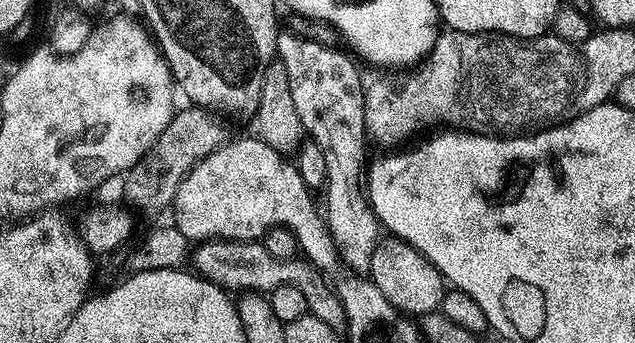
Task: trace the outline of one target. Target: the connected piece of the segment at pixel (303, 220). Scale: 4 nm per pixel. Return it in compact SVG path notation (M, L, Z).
M255 135L240 137L234 141L226 143L221 149L215 149L209 157L188 170L182 179L174 202L176 229L182 231L182 235L192 243L217 239L259 242L269 230L287 230L296 237L299 252L308 256L307 264L315 265L325 275L331 275L336 268L341 268L342 262L336 254L328 222L322 216L321 210L320 213L316 210L316 205L312 202L314 193L302 181L297 166L285 154L274 151L274 147Z

